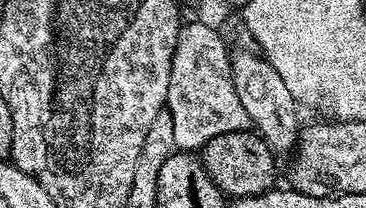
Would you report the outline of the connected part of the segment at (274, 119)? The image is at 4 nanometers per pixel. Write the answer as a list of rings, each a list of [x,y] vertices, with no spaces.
[[[241,47],[234,50],[231,55],[233,65],[233,88],[239,97],[239,105],[247,109],[247,117],[250,124],[255,128],[256,134],[264,139],[267,146],[273,148],[274,152],[292,152],[297,146],[299,138],[299,122],[297,123],[297,111],[299,104],[291,97],[291,89],[275,73],[275,69],[265,59],[264,55],[256,50],[248,51]]]

